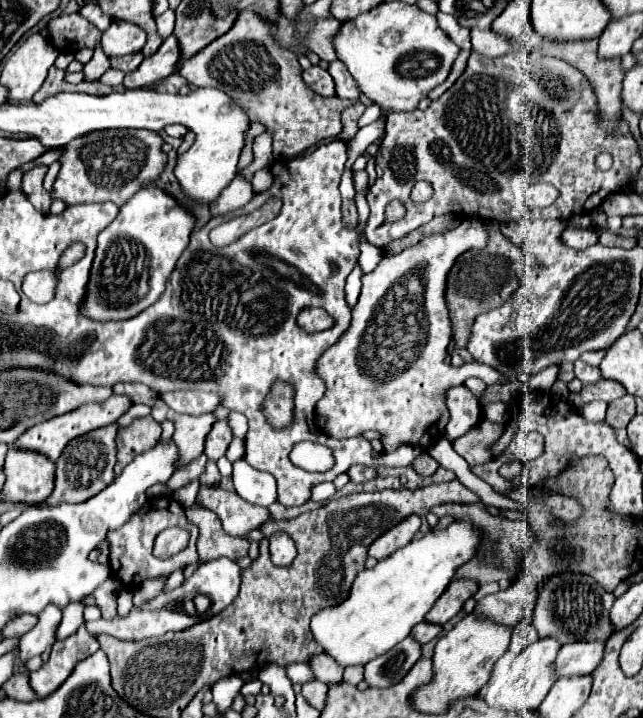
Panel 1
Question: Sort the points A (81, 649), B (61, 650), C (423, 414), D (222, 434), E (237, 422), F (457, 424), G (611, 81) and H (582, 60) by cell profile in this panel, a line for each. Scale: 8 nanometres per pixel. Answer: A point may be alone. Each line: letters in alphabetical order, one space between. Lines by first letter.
A B
C
D
E
F
G H

